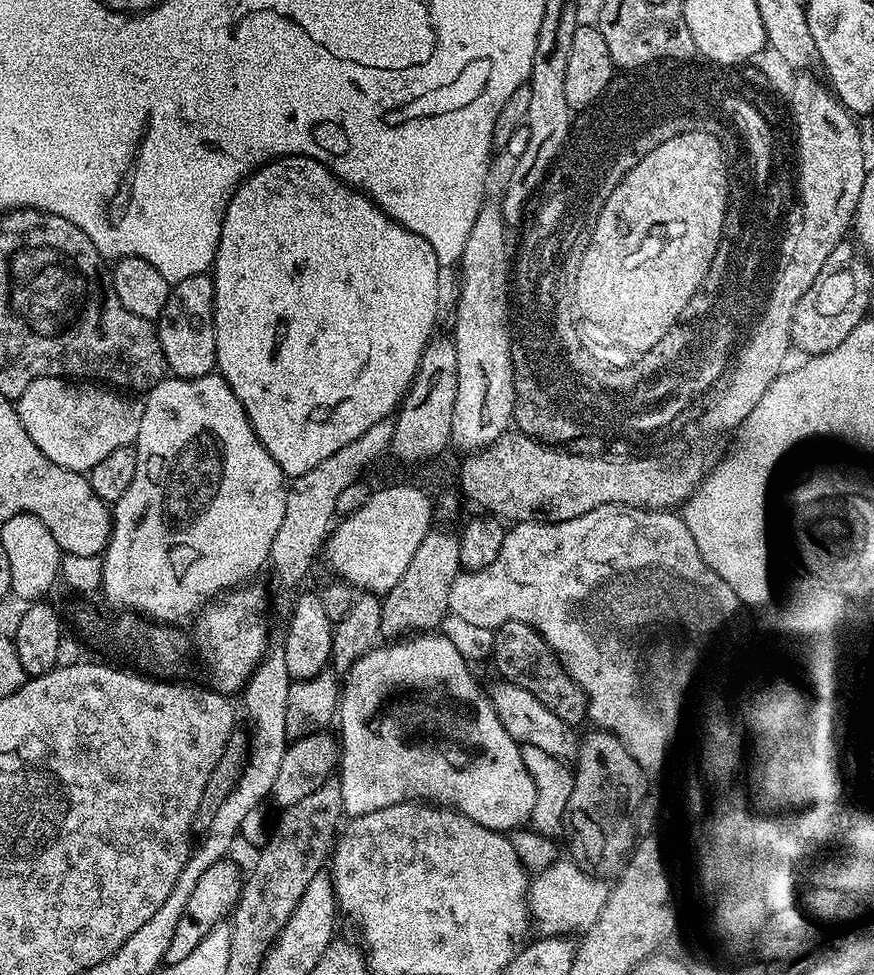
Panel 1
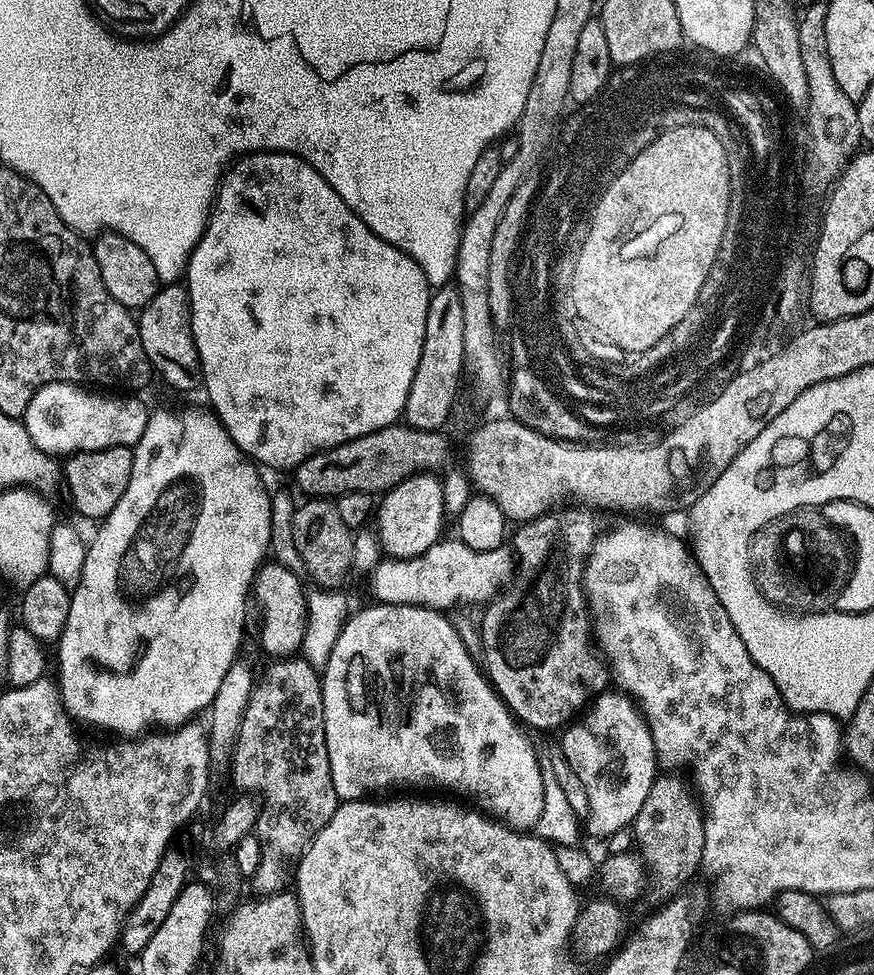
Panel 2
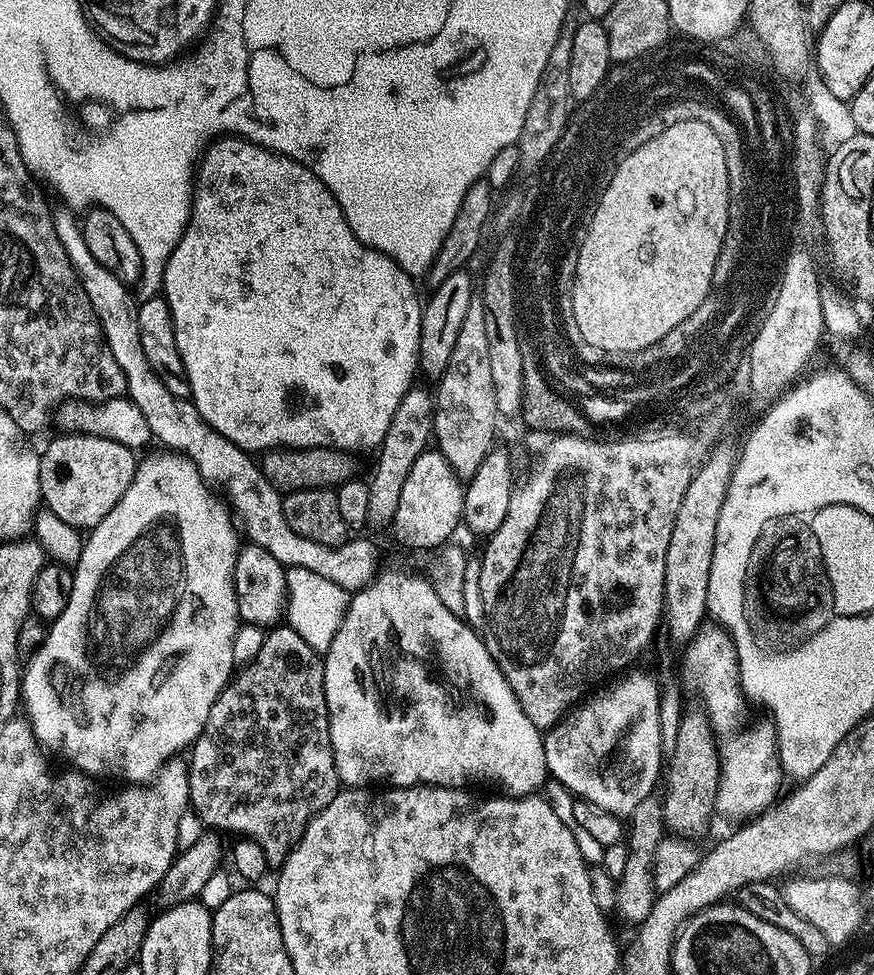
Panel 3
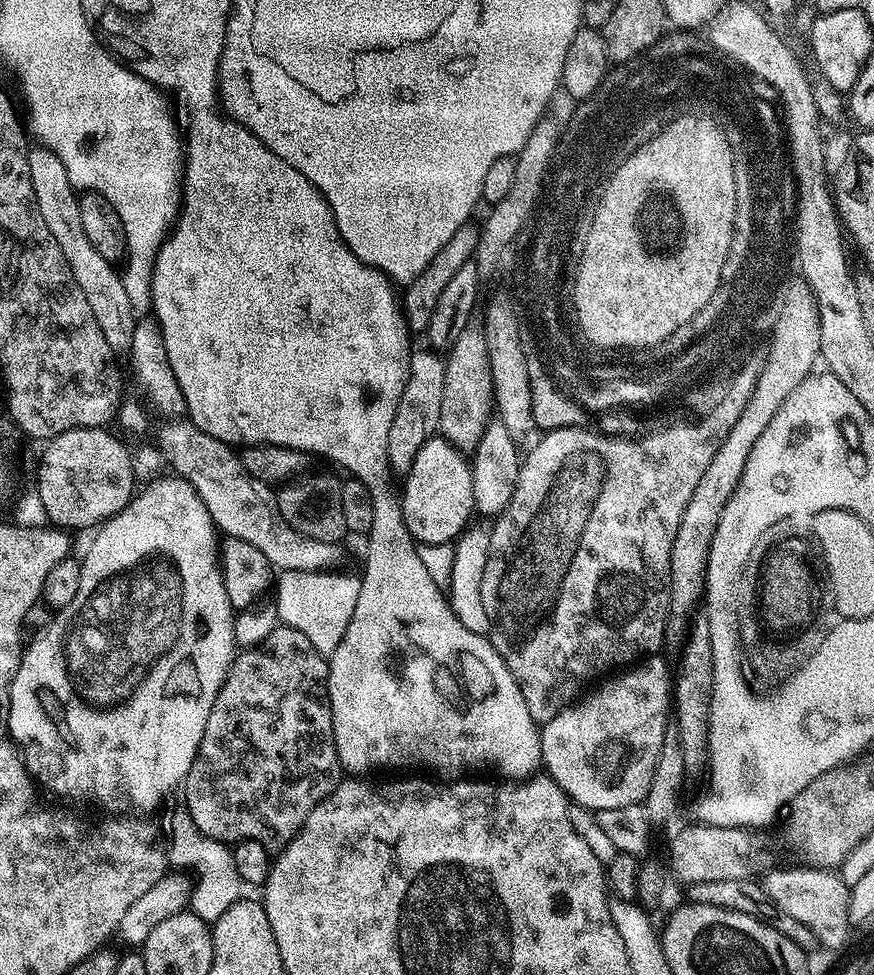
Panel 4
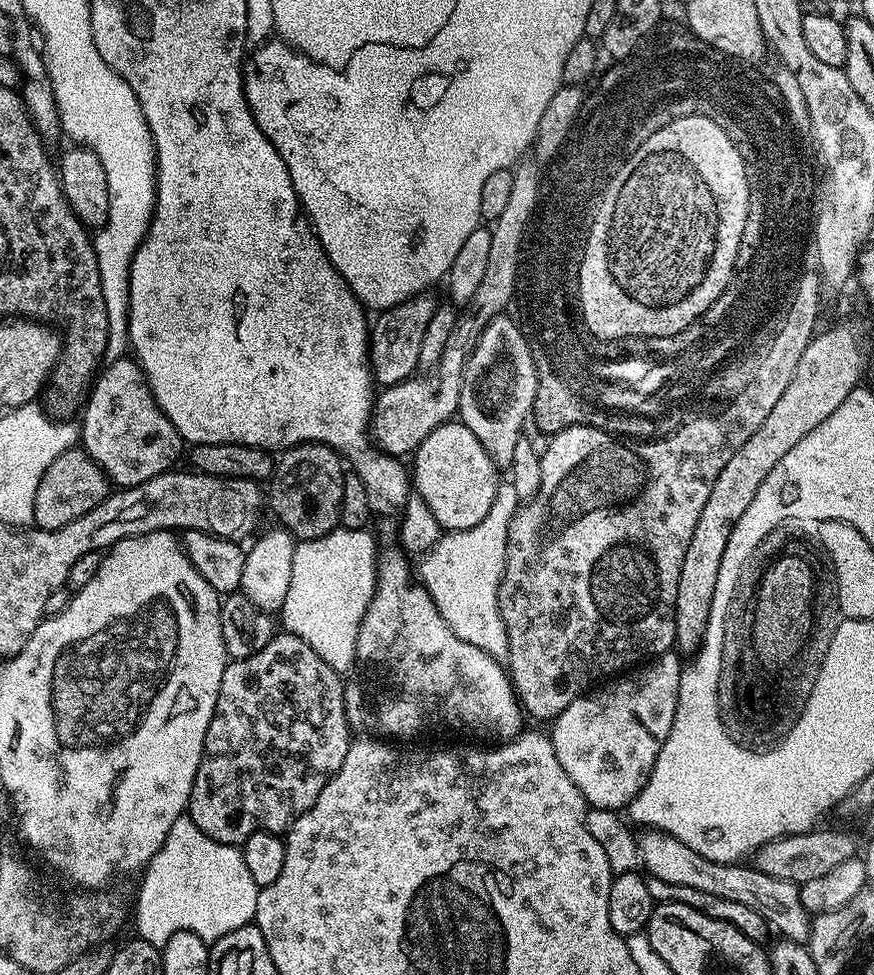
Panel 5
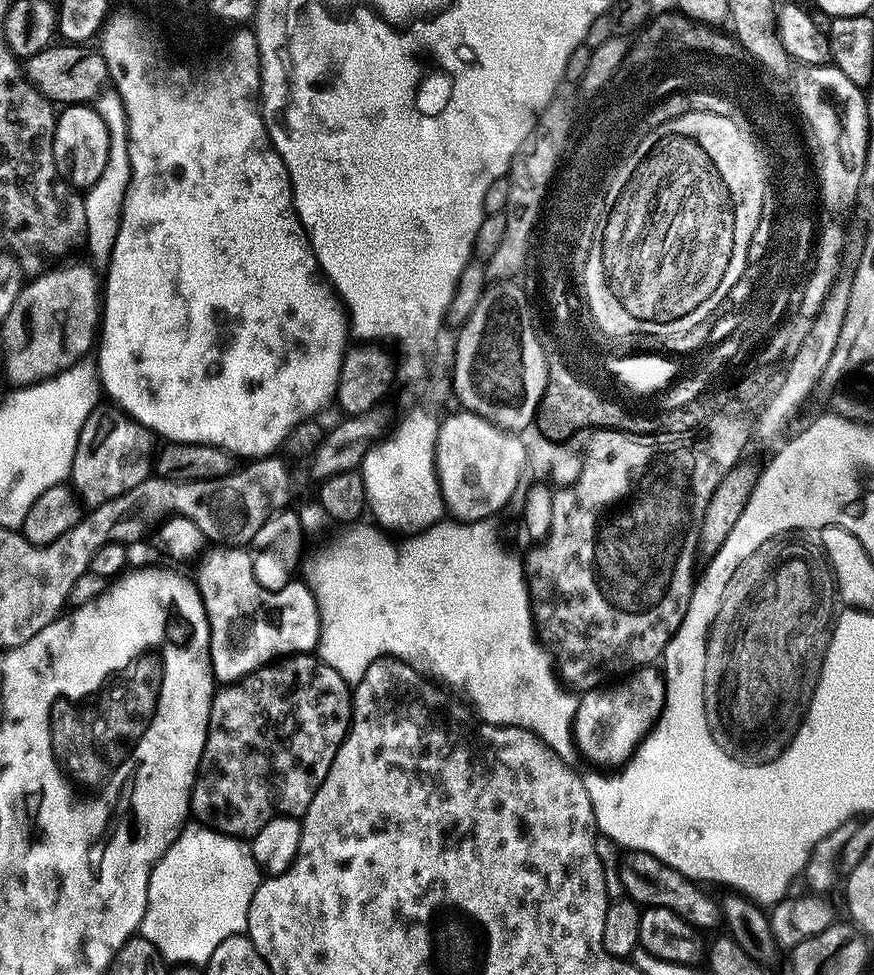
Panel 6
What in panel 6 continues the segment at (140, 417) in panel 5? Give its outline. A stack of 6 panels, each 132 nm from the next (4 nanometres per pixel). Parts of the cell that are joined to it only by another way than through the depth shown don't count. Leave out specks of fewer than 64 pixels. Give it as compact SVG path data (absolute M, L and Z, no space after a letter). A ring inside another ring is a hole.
M97 406L82 426L70 475L70 484L83 503L95 506L134 490L154 472L153 433L119 407Z

